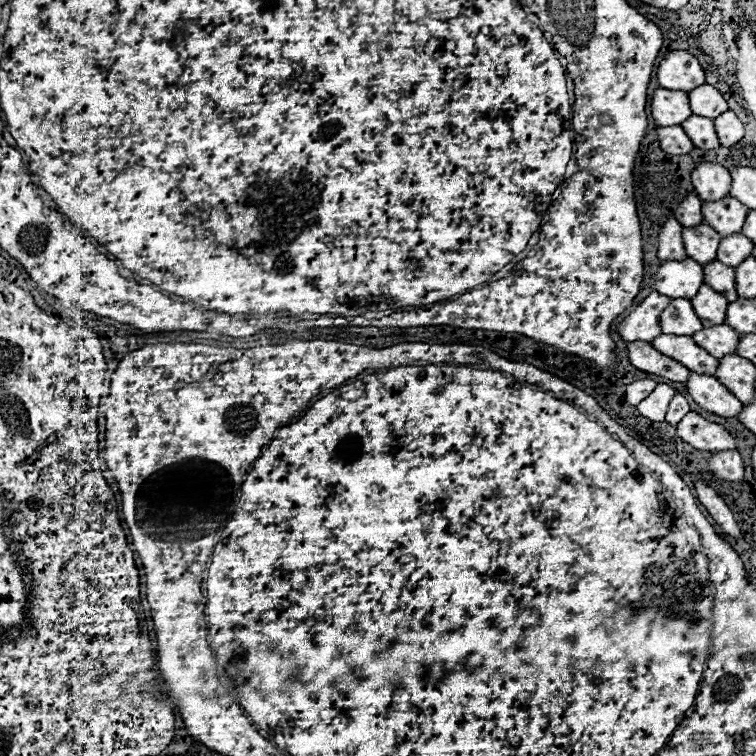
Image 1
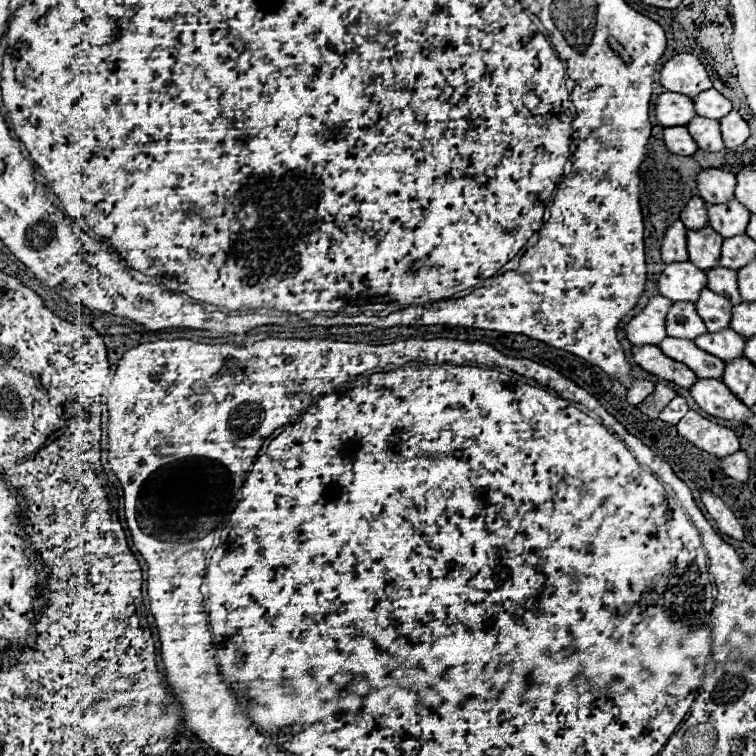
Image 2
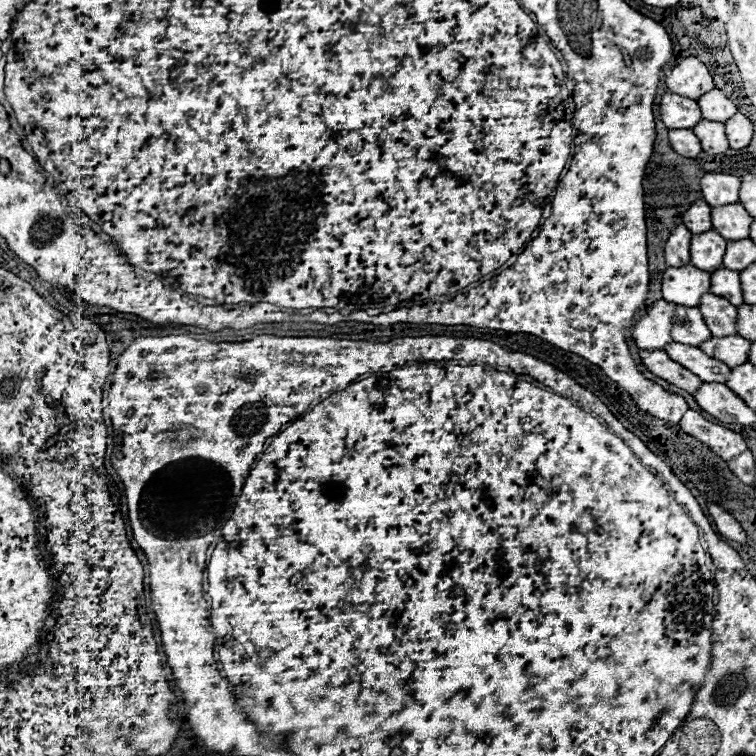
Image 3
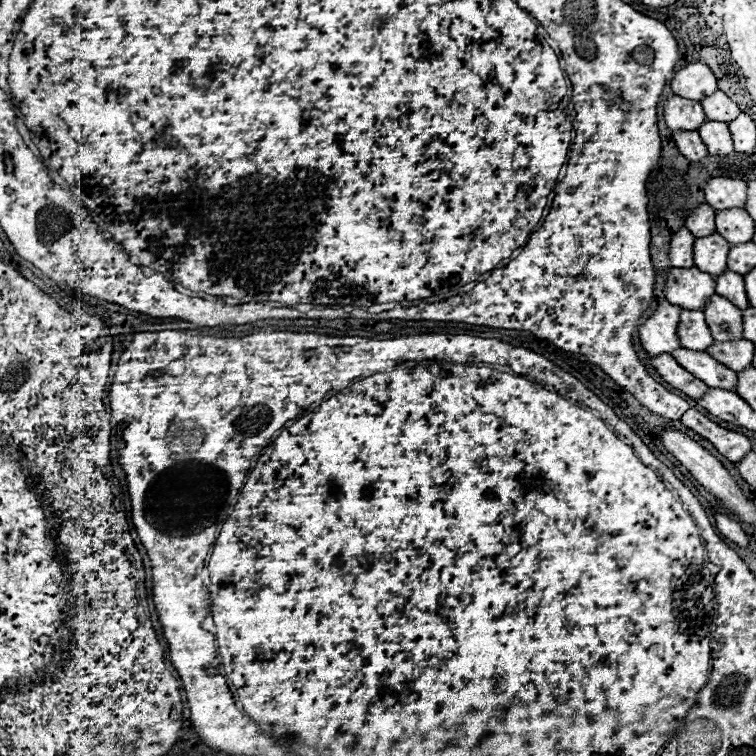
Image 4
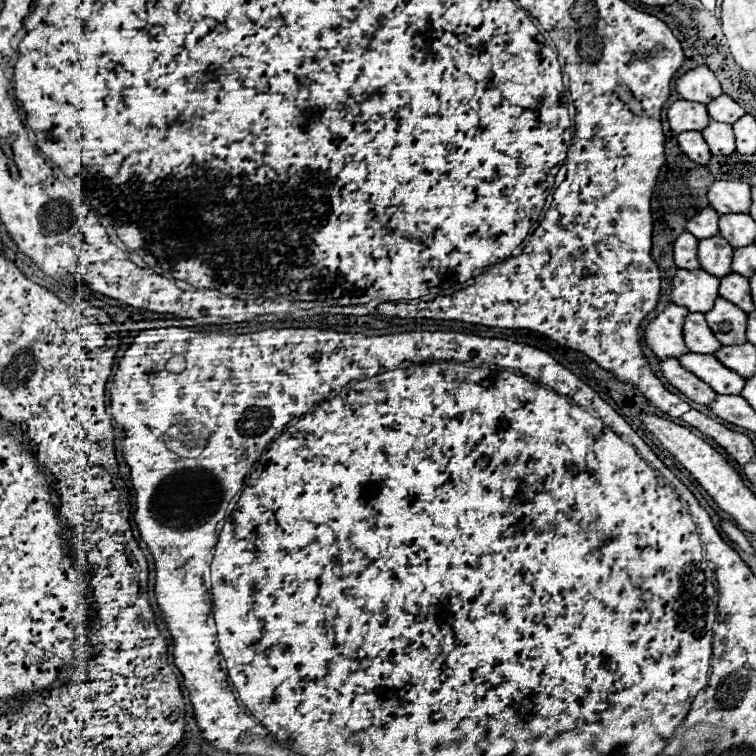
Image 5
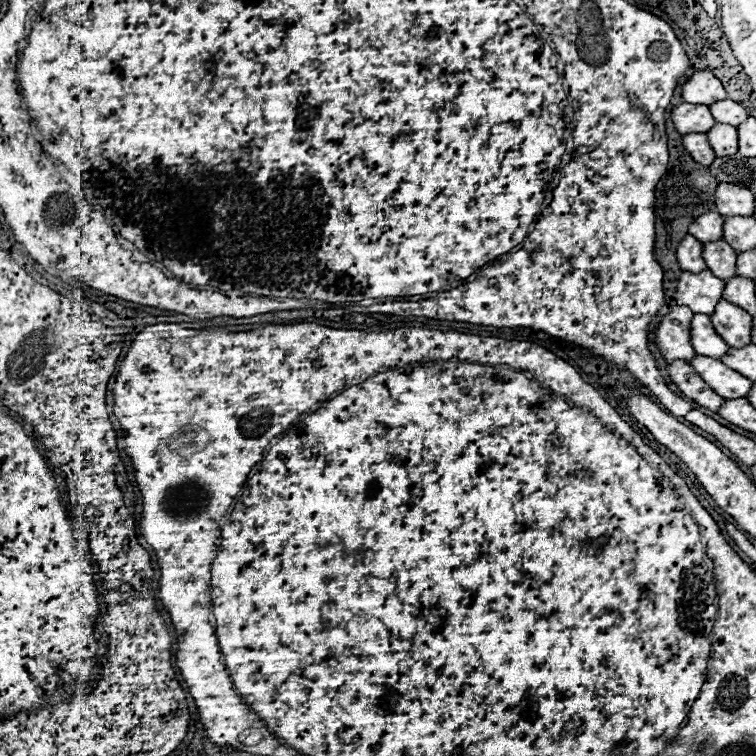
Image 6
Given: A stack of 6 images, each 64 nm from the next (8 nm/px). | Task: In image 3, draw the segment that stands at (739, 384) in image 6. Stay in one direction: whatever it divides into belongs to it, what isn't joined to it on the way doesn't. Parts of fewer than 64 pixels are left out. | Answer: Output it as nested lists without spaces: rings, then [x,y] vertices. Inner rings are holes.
[[[672,342],[672,344],[666,346],[666,354],[674,362],[678,362],[684,368],[688,368],[690,372],[694,372],[702,382],[718,382],[718,384],[726,384],[728,382],[730,368],[726,364],[722,364],[722,362],[716,362],[708,354],[702,354],[700,348],[682,346],[678,342]]]

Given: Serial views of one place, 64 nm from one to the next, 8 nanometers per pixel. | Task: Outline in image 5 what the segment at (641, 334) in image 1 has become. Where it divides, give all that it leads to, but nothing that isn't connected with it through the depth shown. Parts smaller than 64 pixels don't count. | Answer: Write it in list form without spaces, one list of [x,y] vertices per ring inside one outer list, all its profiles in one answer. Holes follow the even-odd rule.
[[[666,306],[666,310],[652,320],[644,330],[644,340],[648,348],[660,358],[678,358],[682,354],[688,354],[688,346],[684,344],[684,318],[688,316],[688,310],[682,310],[682,306]]]

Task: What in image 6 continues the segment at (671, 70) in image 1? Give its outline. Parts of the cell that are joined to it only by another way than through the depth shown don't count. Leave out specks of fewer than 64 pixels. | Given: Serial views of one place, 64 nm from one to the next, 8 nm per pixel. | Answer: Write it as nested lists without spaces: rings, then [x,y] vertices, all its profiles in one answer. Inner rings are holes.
[[[704,70],[704,72],[692,74],[688,78],[688,82],[684,82],[682,96],[690,104],[710,106],[710,102],[718,102],[718,100],[726,98],[726,90],[724,90],[722,82],[712,72]]]

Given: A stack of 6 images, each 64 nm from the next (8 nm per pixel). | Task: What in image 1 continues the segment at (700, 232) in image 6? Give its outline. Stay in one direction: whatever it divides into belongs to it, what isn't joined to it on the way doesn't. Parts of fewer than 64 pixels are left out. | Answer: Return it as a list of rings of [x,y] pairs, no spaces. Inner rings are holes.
[[[688,194],[684,202],[680,202],[680,206],[676,208],[674,216],[686,228],[694,228],[702,224],[702,200],[696,194]]]

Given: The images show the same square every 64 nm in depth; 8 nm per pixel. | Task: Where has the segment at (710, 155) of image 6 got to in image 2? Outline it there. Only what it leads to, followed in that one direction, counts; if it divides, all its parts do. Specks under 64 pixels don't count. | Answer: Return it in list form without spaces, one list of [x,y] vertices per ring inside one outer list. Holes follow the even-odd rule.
[[[684,126],[664,128],[664,142],[670,152],[680,154],[680,156],[692,156],[698,150],[698,144],[694,142],[694,138],[690,138]]]

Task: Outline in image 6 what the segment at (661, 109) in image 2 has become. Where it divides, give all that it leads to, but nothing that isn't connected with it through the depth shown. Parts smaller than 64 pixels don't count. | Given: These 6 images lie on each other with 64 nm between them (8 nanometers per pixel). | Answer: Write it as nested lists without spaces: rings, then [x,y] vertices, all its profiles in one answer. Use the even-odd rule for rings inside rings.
[[[682,102],[672,108],[672,122],[680,134],[710,132],[710,128],[716,124],[708,106],[688,102]]]

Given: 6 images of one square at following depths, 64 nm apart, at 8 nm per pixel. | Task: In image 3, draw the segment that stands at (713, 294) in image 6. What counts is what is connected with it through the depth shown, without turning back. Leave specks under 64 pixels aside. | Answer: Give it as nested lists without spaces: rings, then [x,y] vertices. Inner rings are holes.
[[[668,266],[662,280],[662,296],[666,302],[678,306],[698,308],[702,294],[710,292],[710,274],[698,270],[696,266]]]

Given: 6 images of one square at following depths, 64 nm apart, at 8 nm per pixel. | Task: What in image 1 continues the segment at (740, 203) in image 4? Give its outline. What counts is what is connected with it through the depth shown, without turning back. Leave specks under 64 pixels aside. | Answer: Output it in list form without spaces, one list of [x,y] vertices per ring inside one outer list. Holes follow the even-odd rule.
[[[696,164],[692,170],[692,184],[704,202],[716,202],[730,194],[730,172],[720,164]]]

